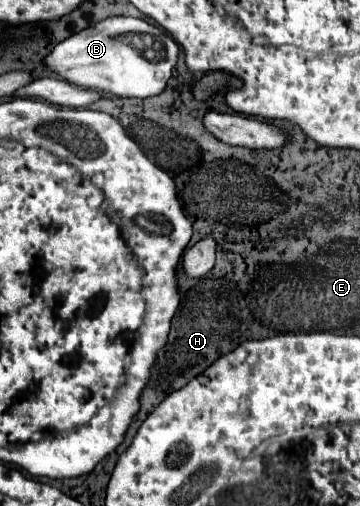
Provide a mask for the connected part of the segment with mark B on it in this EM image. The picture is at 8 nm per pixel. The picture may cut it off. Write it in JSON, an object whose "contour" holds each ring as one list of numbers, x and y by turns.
{"contour":[[114,16,56,44,44,58,44,66,80,88,92,88,120,98,148,98,156,96,166,86,172,68,176,66,178,52,180,48,174,38,160,26,140,18]]}

